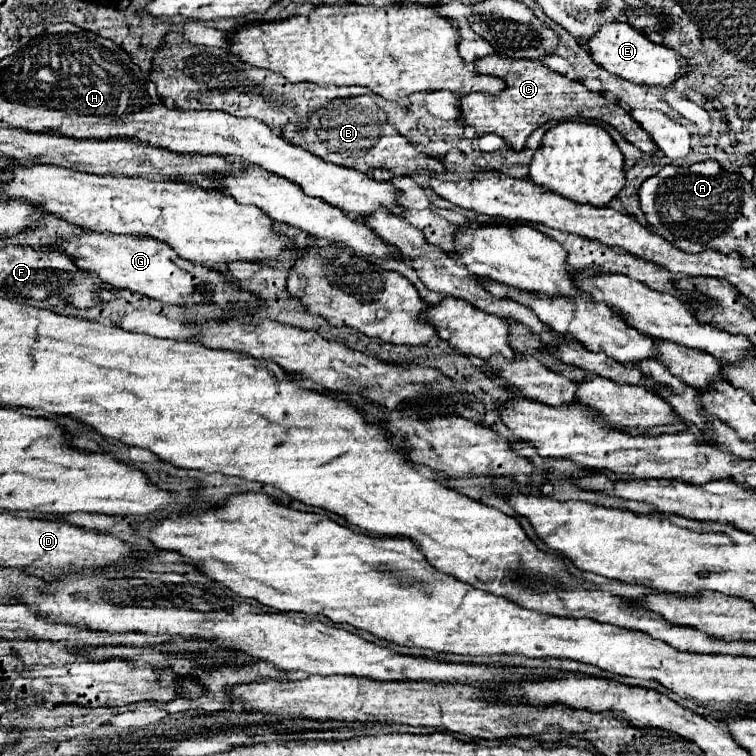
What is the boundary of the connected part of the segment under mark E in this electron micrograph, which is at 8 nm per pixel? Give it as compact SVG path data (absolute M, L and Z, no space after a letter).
M619 21L601 25L599 31L593 37L589 37L585 47L587 47L591 59L599 67L603 67L609 73L619 75L627 81L633 81L633 83L669 87L677 77L681 77L685 73L685 65L687 65L687 61L677 51L649 41L645 33L633 29L629 23L619 23Z

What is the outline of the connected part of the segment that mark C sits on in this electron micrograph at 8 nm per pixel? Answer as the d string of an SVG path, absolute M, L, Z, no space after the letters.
M487 55L473 61L475 71L481 75L493 75L505 81L505 89L497 95L483 95L483 93L471 93L471 95L459 95L459 109L461 109L461 121L463 125L471 125L477 129L477 135L495 133L505 139L515 151L521 151L527 137L541 127L545 121L561 121L567 117L583 117L583 119L595 119L603 121L611 127L615 127L629 143L639 147L643 153L653 155L657 151L657 145L653 139L629 117L629 111L623 109L617 103L609 103L601 97L601 93L589 91L583 83L571 81L561 73L551 71L541 61L531 59L505 59L499 55Z

